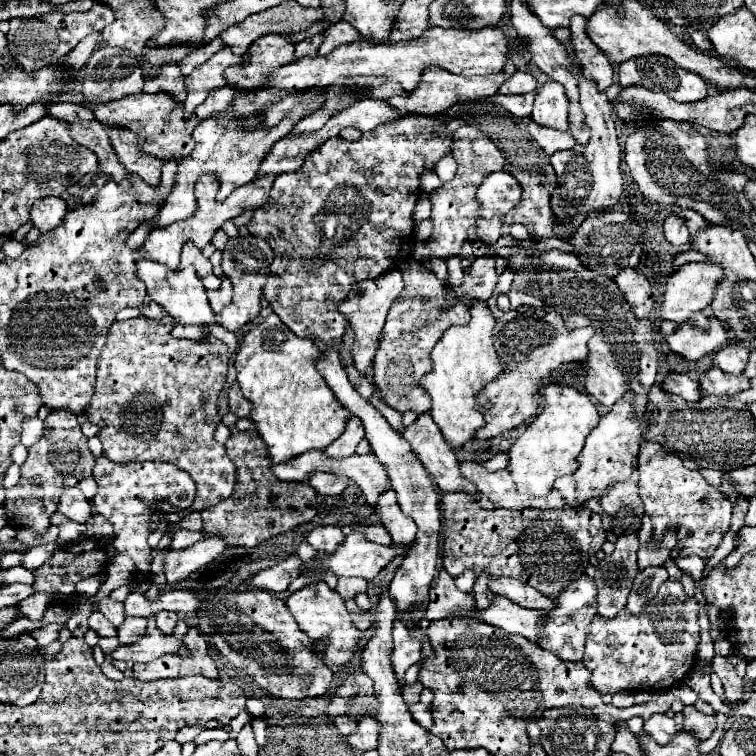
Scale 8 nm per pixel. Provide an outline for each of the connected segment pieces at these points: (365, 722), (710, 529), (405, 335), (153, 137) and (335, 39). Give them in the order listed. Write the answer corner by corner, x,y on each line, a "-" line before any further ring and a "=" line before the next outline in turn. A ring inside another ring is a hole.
360,717
356,731
348,735
348,745
358,751
376,749
378,731
380,731
380,725
376,725
374,717
=
642,443
638,453
640,471
640,497
644,501
646,515
654,525
654,541
660,541
670,525
678,525
678,543
684,545
680,555
700,555
702,559
712,557
722,537
730,529
732,503
718,489
708,485
698,471
690,471
672,453
658,443
=
408,259
408,263
402,269
404,275
404,291
396,299
396,303
390,307
386,325
380,333
380,347
378,347
378,359
374,359
374,385
382,393
382,399
396,409
398,413
416,411
416,413
428,413
430,401
428,393
420,389
420,379
430,371
430,351
442,337
444,329
452,325
468,325
468,305
454,301
454,307
450,311
442,311
444,303
448,301
446,295
446,283
438,281
436,275
426,267
420,265
414,259
=
222,87
212,91
212,95
208,95
208,99
204,101
204,105
200,107
200,113
192,113
192,115
184,119
182,117
182,107
178,107
172,97
168,97
166,93
140,93
140,95
128,95
122,97
118,101
88,101
84,99
82,105
88,107
90,111
94,111
96,121
110,125
110,127
122,127
122,129
130,129
136,133
138,137
138,147
140,153
144,155
154,155
162,161
168,159
182,159
192,151
192,131
196,129
204,117
208,117
208,113
214,113
216,109
224,109
224,105
228,105
228,101
232,101
232,97
236,97
236,93
240,93
240,89
234,87
-
204,111
204,113
202,113
=
338,21
336,25
332,25
326,33
324,33
324,41
320,45
320,55
330,53
330,47
338,47
344,43
352,43
360,39
360,33
346,21

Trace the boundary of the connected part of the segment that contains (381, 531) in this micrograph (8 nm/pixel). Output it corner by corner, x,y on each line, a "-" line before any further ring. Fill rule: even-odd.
372,525
364,531
364,535
368,537
368,541
380,543
380,545
392,545
392,537
384,525

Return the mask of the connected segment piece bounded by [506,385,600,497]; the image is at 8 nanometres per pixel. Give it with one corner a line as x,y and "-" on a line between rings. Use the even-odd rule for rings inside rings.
548,385
540,389
542,403
528,423
526,431
514,441
508,451
510,463
508,471
516,483
516,491
522,495
544,497
554,489
554,481
564,475
572,475
578,469
578,453
584,447
584,441
592,427
596,427
598,411
588,395
580,393
574,387

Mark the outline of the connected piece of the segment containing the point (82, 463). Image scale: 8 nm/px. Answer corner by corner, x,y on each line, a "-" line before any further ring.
54,409
44,419
44,435
38,443
28,449
28,459
20,467
22,475
16,487
6,491
4,509
8,525
14,529
26,527
36,535
46,535
50,529
50,517
54,513
54,503
60,497
60,489
78,487
88,499
96,495
96,481
92,477
94,457
88,449
88,437
80,431
76,415
68,409

